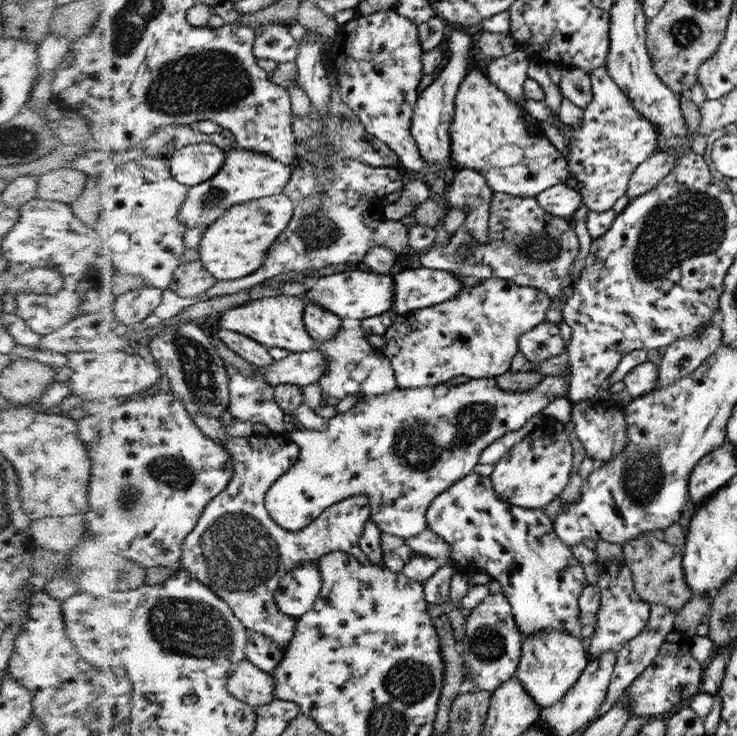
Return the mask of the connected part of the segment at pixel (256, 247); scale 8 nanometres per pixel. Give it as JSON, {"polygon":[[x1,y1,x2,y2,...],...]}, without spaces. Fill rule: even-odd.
{"polygon":[[285,192,234,206,205,232,198,251,204,266,218,281,238,280,266,264,274,243,294,220,296,203]]}

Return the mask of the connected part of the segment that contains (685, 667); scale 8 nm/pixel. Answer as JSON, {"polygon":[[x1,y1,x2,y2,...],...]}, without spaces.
{"polygon":[[673,632,669,634,653,664,622,692,622,695,626,695,630,701,631,716,662,714,662,712,672,710,682,700,697,696,700,692,700,684,702,684,702,676,700,676,702,664,690,654,692,642,694,640,690,634,686,636,674,636]]}

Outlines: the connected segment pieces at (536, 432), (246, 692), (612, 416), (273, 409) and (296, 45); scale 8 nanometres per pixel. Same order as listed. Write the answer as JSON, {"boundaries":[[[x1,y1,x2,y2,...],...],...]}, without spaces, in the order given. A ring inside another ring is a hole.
{"boundaries":[[[544,420,498,460,489,477,498,499,508,505,538,510,559,497,568,483,573,459,572,443,564,429,559,421]],[[249,658,230,673,230,691,252,706,268,705,278,700,278,680,274,674,262,670]],[[594,400,570,401,567,409,571,415,572,424,574,424,574,432,586,449,586,457,591,457,595,464,609,462,624,452,629,442,629,430,626,416,622,416,620,410,616,412,608,406,594,404]],[[237,373,231,383,232,405,230,411,236,419,264,423,274,434,288,432,284,413,286,410,276,400,277,387,263,378,251,378]],[[265,23,264,32,257,32,255,54,260,59,297,62,300,46,300,42,290,33,288,26,281,23]]]}

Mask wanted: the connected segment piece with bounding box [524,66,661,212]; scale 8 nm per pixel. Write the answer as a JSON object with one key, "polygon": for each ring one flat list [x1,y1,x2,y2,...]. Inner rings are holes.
{"polygon":[[606,67,591,70,592,102,584,110,584,120,578,128,565,124,559,114,546,106,544,101,526,99,526,111,538,122,554,124,562,136,568,138,568,155,573,185,581,191,584,204,590,211,606,211,628,193,630,177,638,165,649,160,660,145,660,130,641,112,633,107,632,100,617,85]]}

